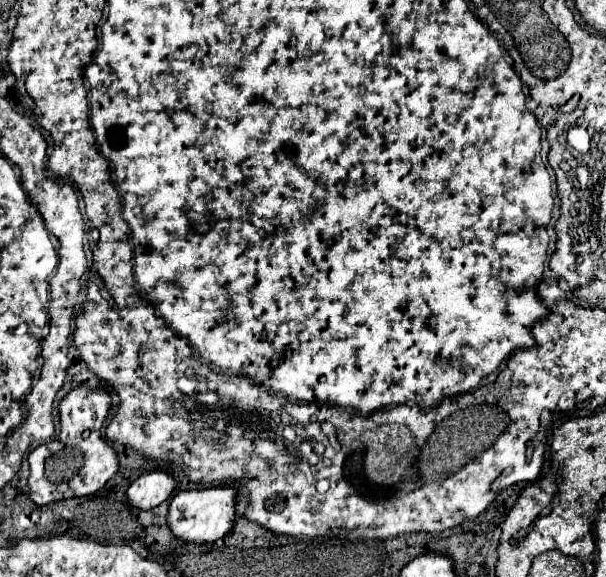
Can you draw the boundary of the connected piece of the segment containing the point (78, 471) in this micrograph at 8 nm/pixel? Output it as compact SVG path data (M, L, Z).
M81 385L71 389L59 403L61 429L55 439L35 447L29 453L29 499L37 505L47 505L51 501L83 497L99 491L117 471L119 459L117 451L107 443L101 433L103 421L111 409L111 395L105 387Z

